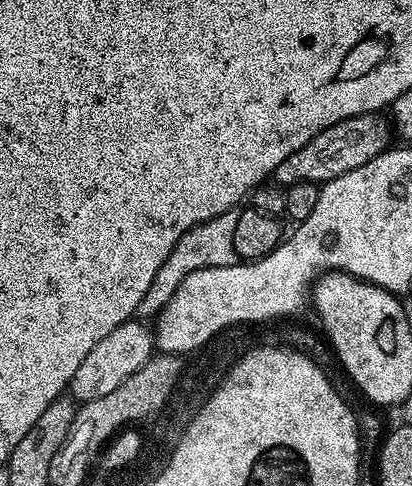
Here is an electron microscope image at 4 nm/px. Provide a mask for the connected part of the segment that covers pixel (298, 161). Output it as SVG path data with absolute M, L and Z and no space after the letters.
M357 115L322 130L304 148L294 151L277 166L273 180L282 187L304 182L321 185L352 169L360 169L360 165L387 150L386 127L378 119L381 118L374 115Z

